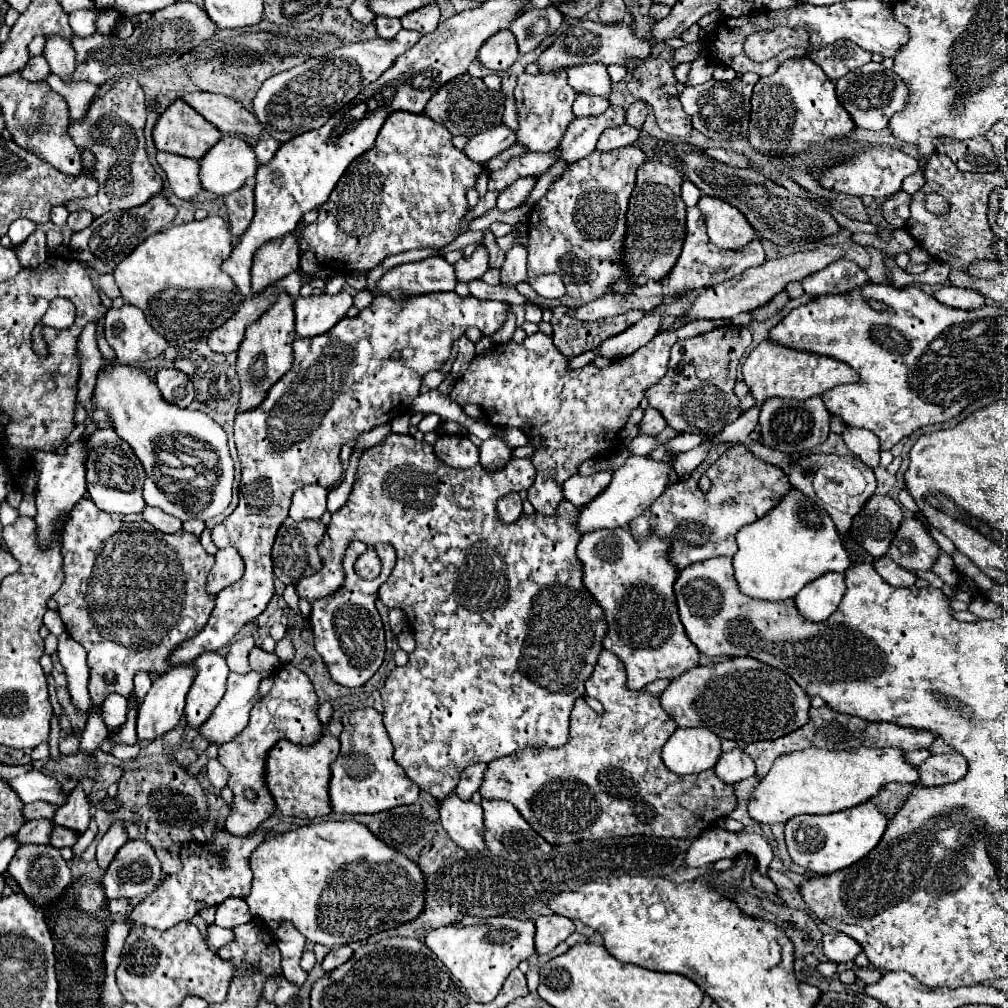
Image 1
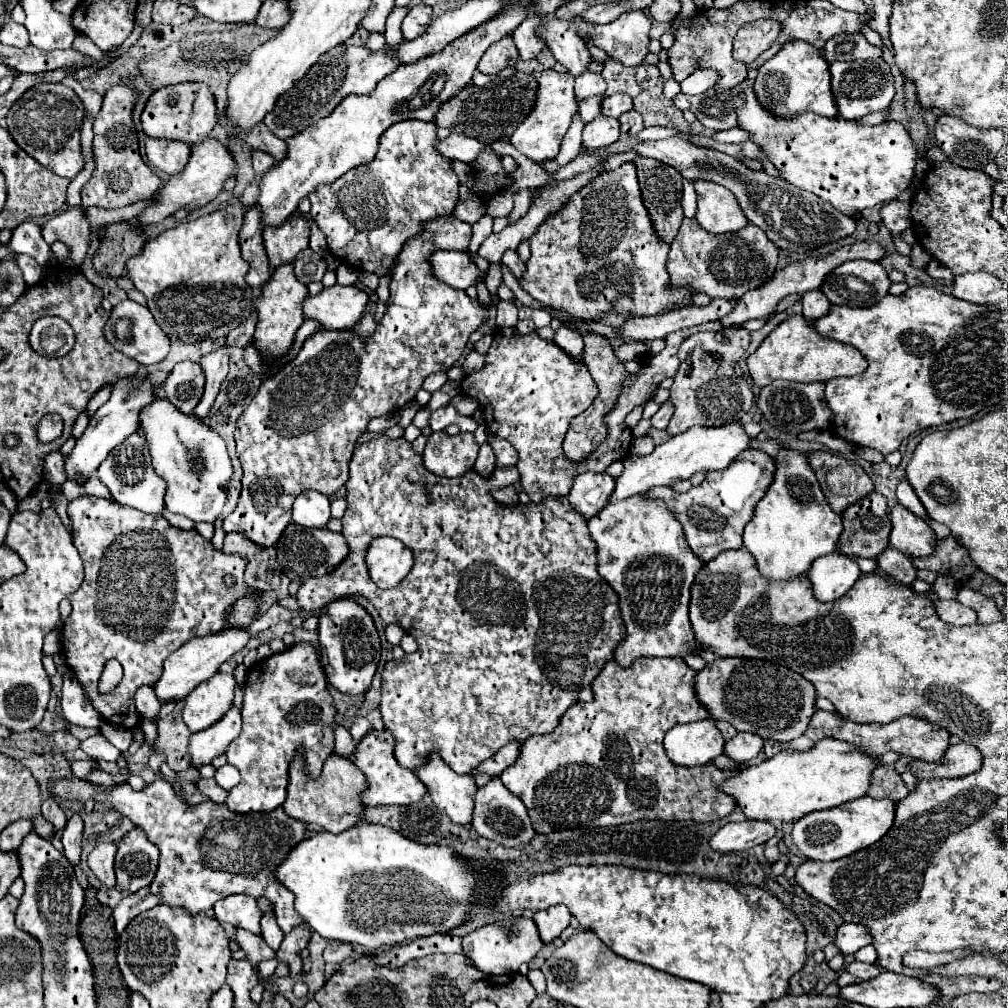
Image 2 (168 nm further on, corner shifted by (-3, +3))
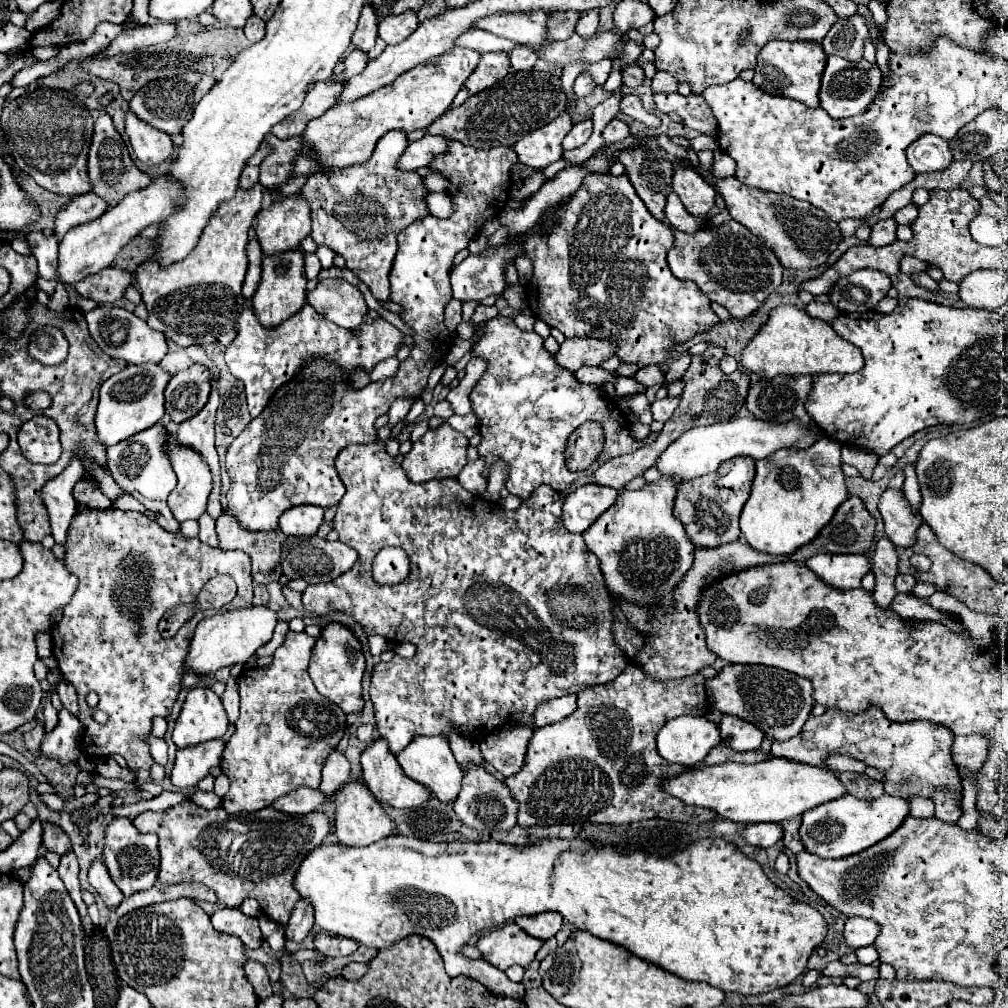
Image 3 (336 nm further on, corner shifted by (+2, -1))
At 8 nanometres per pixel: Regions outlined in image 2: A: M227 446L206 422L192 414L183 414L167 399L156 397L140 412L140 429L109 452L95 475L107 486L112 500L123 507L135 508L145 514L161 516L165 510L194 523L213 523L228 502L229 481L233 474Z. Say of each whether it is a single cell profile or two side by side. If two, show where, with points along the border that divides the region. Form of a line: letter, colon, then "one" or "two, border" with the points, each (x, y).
A: two, border (137, 431), (146, 440), (151, 466), (165, 481), (163, 501), (166, 509)

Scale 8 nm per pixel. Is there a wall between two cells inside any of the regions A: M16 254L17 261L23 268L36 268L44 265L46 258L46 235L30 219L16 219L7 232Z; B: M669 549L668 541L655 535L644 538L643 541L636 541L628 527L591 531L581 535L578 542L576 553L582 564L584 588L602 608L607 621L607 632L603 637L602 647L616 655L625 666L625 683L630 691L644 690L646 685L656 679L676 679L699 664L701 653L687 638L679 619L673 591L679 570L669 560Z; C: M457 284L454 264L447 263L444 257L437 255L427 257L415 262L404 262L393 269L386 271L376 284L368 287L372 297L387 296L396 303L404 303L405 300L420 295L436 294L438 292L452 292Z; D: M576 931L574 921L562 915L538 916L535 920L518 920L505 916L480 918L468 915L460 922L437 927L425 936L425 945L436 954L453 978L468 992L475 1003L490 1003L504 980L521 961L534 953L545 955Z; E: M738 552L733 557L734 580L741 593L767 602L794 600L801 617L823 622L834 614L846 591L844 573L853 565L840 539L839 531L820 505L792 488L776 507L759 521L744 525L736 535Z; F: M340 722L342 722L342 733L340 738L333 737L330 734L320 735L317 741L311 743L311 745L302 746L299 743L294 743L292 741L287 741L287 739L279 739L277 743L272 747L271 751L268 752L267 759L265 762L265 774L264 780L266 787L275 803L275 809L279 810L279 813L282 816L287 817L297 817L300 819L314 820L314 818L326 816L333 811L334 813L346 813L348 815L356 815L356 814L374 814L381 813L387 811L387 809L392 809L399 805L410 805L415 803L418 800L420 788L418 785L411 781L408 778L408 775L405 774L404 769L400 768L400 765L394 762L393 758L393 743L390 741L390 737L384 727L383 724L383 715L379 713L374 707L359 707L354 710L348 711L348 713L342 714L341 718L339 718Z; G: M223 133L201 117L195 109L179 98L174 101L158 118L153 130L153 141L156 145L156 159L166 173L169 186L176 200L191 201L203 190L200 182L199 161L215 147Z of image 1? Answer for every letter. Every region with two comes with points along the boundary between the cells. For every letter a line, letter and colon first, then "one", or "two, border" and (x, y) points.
A: two, border (37, 228), (24, 240), (13, 246)
B: one
C: one
D: two, border (535, 920), (534, 936), (535, 952)
E: two, border (843, 574), (834, 571), (821, 574), (808, 582), (794, 599)
F: two, border (339, 738), (340, 747), (338, 753), (329, 766), (330, 776), (327, 794), (331, 810)
G: two, border (157, 151), (181, 154), (198, 162)

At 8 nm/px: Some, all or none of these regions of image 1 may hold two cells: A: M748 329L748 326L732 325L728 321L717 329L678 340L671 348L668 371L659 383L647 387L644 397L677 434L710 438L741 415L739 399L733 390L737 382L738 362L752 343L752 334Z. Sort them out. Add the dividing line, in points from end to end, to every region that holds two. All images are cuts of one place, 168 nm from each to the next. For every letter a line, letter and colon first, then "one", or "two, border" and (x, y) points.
A: one

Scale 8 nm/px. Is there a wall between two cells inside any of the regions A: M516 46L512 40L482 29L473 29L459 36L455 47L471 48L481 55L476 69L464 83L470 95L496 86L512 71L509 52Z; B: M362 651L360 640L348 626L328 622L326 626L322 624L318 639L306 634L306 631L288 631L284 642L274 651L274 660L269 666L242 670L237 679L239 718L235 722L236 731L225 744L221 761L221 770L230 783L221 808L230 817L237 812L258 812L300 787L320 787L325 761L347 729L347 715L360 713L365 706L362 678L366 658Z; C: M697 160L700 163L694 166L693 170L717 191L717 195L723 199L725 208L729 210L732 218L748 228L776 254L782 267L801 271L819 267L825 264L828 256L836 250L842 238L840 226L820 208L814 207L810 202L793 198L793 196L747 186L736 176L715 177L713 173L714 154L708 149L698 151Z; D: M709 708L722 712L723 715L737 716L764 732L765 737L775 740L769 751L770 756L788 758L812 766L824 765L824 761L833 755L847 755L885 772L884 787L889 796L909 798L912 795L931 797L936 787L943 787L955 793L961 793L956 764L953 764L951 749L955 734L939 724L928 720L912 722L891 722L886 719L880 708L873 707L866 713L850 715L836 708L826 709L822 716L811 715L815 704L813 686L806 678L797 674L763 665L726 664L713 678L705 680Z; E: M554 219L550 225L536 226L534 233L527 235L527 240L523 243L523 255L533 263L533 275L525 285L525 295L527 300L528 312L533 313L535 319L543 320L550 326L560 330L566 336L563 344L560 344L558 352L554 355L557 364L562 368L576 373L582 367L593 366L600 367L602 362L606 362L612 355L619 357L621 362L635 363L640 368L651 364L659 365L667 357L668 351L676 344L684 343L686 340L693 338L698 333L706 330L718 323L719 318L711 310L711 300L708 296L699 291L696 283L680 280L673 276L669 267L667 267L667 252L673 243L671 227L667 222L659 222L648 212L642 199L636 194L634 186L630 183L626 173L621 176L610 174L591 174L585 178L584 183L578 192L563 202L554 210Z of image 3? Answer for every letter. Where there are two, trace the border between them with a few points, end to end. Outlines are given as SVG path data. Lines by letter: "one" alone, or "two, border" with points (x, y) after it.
A: two, border (508, 53), (497, 50), (487, 51), (481, 55)
B: two, border (316, 639), (311, 649), (308, 675), (313, 685), (327, 699), (333, 701), (347, 714)
C: one
D: two, border (811, 715), (799, 732), (792, 738), (784, 741), (775, 741)
E: two, border (567, 339), (571, 336), (609, 337), (617, 344), (615, 355)

